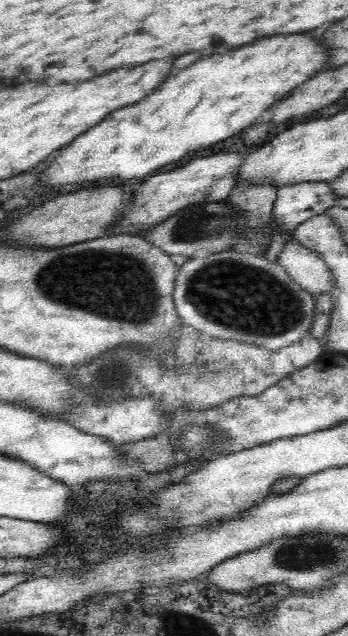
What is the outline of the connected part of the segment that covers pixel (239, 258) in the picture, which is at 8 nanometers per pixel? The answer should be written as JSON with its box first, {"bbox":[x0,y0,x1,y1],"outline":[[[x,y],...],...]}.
{"bbox":[173,250,314,349],"outline":[[[222,250],[206,257],[186,258],[186,262],[178,269],[178,273],[175,276],[174,286],[173,303],[178,318],[182,319],[182,321],[187,321],[189,325],[204,333],[206,337],[228,337],[242,341],[252,341],[252,343],[258,344],[260,348],[280,349],[293,344],[300,337],[303,338],[304,333],[310,333],[312,322],[314,322],[314,297],[312,297],[312,294],[302,288],[300,284],[293,282],[292,277],[284,271],[284,268],[278,267],[275,262],[270,263],[262,255]]]}

